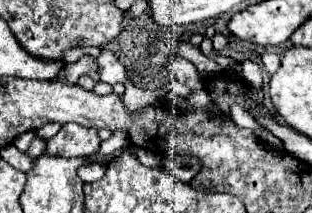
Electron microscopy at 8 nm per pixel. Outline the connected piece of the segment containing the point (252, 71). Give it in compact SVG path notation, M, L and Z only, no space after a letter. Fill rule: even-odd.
M253 60L241 62L241 72L249 86L261 86L263 78L261 78L261 66L257 62L253 62Z

